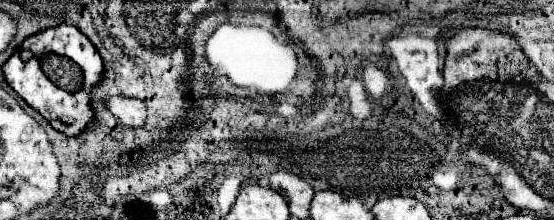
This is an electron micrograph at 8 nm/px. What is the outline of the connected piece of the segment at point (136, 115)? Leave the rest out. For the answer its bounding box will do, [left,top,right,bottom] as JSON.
[107,98,147,126]

